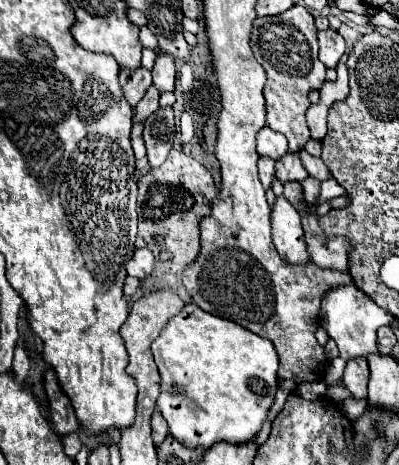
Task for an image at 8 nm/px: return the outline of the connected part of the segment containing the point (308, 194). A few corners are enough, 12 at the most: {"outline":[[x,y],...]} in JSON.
{"outline":[[307,176],[301,186],[311,206],[319,196],[319,180]]}

